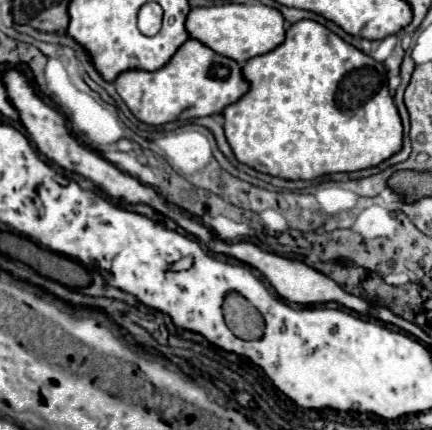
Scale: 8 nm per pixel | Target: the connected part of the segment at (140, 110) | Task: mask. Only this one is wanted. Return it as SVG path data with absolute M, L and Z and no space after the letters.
M187 39L177 53L157 71L125 71L115 81L119 97L129 111L147 125L165 125L169 121L207 117L221 113L227 105L235 103L249 89L241 75L241 65L233 59L221 57L203 43Z

